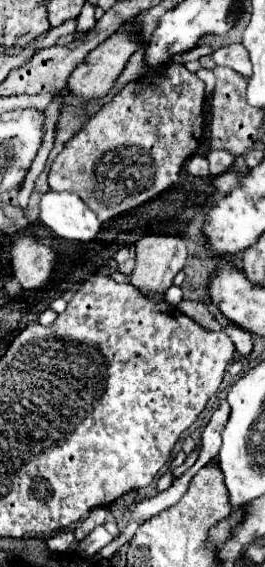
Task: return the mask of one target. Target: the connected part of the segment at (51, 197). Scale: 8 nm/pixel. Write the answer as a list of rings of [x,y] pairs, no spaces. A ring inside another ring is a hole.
[[[48,190],[40,200],[40,222],[56,236],[82,244],[92,242],[102,230],[96,214],[72,192]]]

